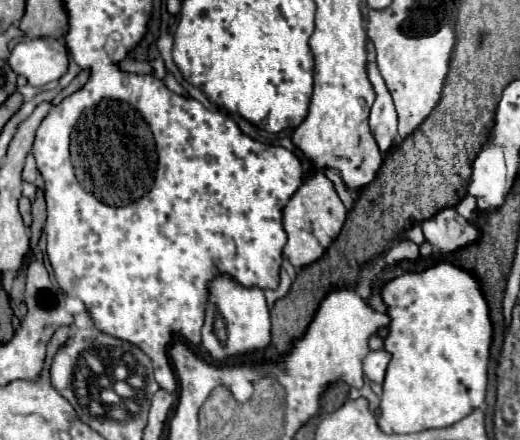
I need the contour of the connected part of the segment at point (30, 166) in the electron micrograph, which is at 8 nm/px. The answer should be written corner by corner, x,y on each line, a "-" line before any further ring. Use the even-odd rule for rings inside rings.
29,154
27,160
25,160
25,168
23,168
23,180
35,182
35,178
37,178
37,166
35,166
33,154

